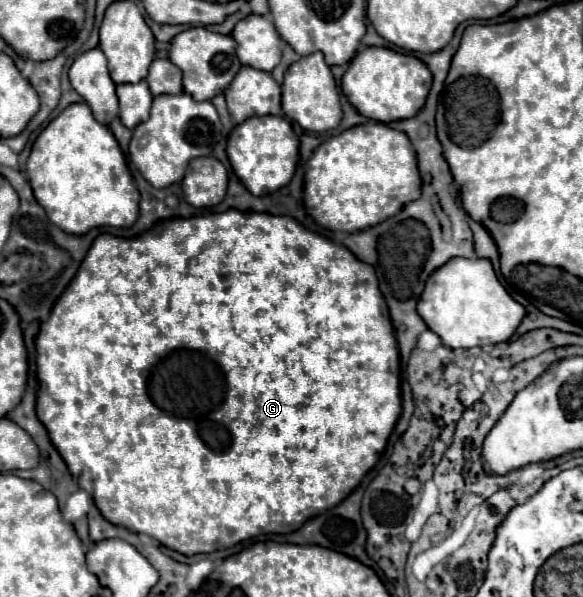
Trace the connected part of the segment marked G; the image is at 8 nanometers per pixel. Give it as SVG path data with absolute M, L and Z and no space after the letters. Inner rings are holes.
M227 210L219 216L217 214L205 214L205 216L191 216L191 218L161 220L151 230L147 230L147 232L135 236L135 238L119 238L119 236L111 236L111 234L97 236L95 242L91 244L85 260L81 262L75 278L71 280L67 290L61 294L59 302L53 306L49 320L45 320L41 324L39 334L35 338L35 350L37 350L37 380L39 380L35 412L37 412L37 418L43 422L43 426L47 428L47 432L51 436L51 442L55 444L55 448L59 450L63 460L67 462L67 468L71 470L77 484L93 496L95 506L99 508L99 512L111 524L125 526L125 528L129 528L133 532L139 532L139 534L147 534L147 536L155 538L157 542L161 542L163 546L167 546L171 550L177 550L185 556L193 556L193 554L199 554L199 552L213 552L217 548L217 544L231 546L235 542L243 542L243 540L255 538L259 534L291 534L291 532L299 530L299 526L303 524L303 522L299 522L301 518L305 520L305 518L315 516L323 510L329 510L331 506L337 506L361 482L361 478L377 464L381 452L387 446L387 438L389 438L389 434L391 434L391 430L393 430L393 426L395 426L395 422L401 414L397 340L393 336L391 320L385 316L385 300L379 292L379 282L377 282L375 270L369 264L363 264L361 260L357 260L351 254L351 250L347 250L345 246L333 244L331 240L299 226L289 216L269 216L269 214L257 214L257 212L249 214L249 212ZM205 246L211 246L209 250L221 250L221 254L219 252L207 252L209 256L201 258L201 252L205 250Z

